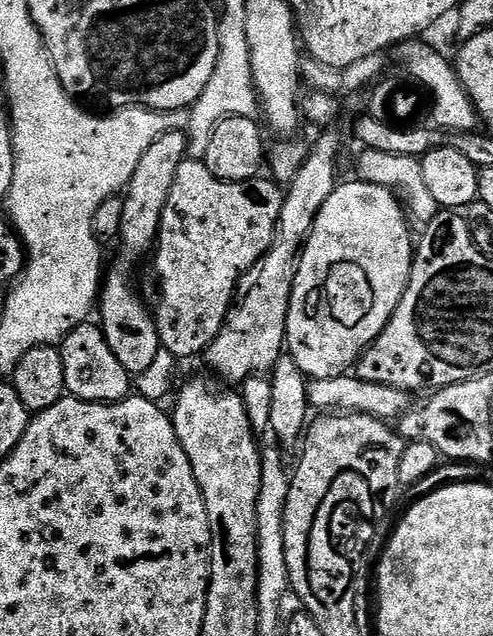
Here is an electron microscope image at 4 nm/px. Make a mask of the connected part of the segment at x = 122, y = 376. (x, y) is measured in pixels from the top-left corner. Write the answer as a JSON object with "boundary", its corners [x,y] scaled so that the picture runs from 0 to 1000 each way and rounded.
{"boundary":[[[174,506],[156,511],[126,535],[124,552],[132,575],[134,615],[150,627],[191,629],[195,635],[231,635],[235,629],[258,627],[268,615],[268,586],[258,585],[245,569],[237,569],[237,557],[221,550],[221,538],[199,508]]]}

